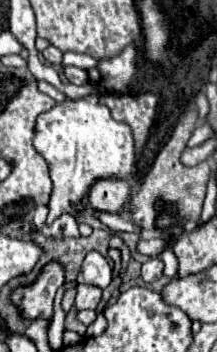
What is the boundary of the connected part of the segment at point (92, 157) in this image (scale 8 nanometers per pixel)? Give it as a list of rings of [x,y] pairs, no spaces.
[[[91,93],[81,99],[65,97],[49,111],[43,111],[35,121],[33,147],[47,161],[53,181],[53,191],[47,201],[47,225],[51,225],[57,215],[63,215],[65,211],[73,217],[83,217],[89,203],[89,187],[93,187],[97,179],[129,177],[137,165],[133,131],[129,131],[127,123],[119,123],[111,117],[109,107],[101,103],[99,93]]]

